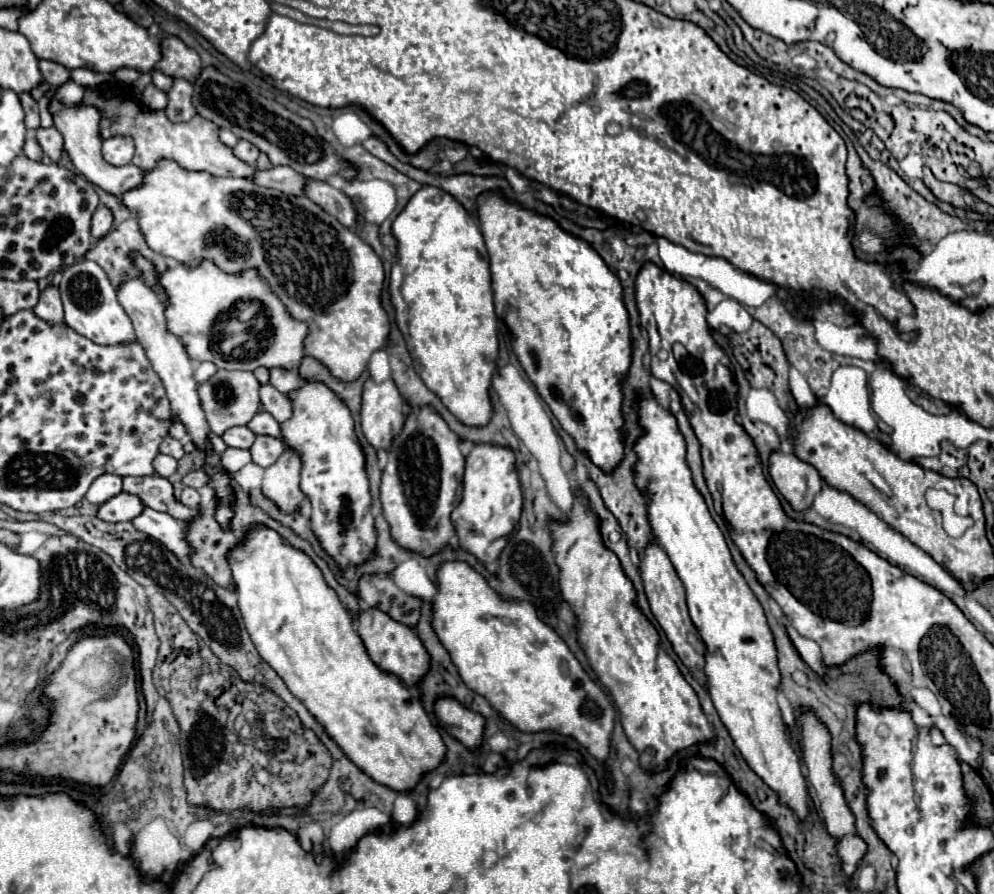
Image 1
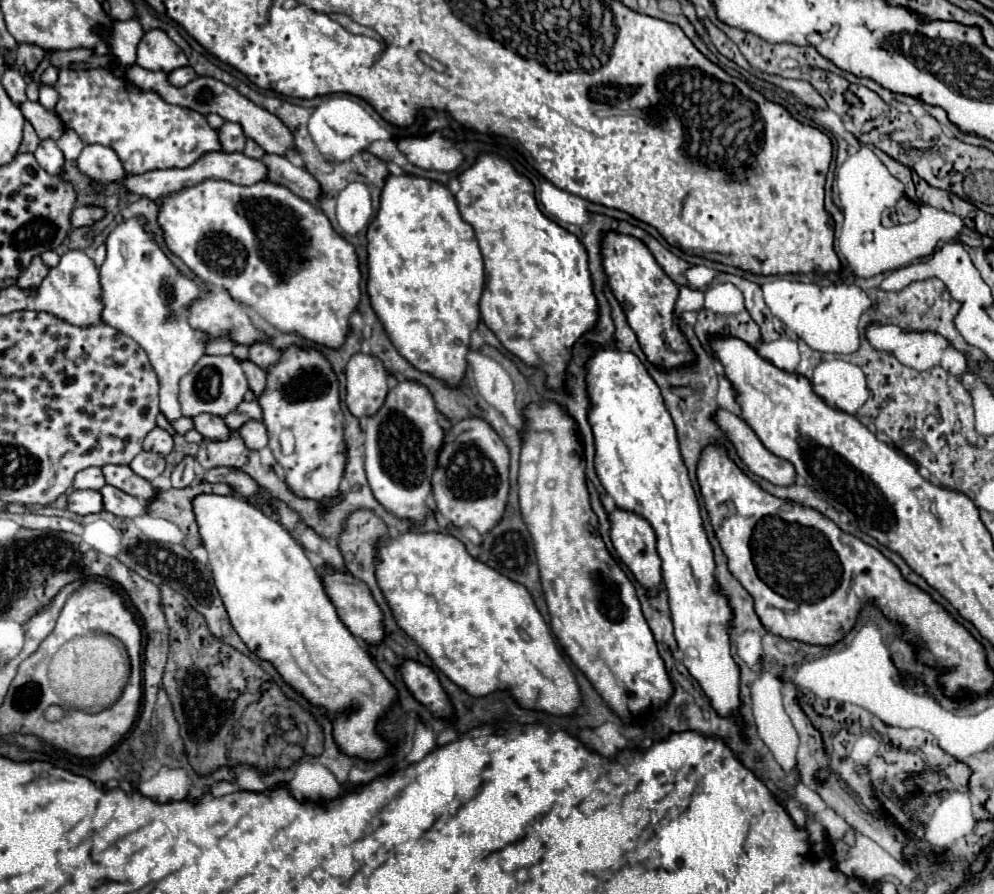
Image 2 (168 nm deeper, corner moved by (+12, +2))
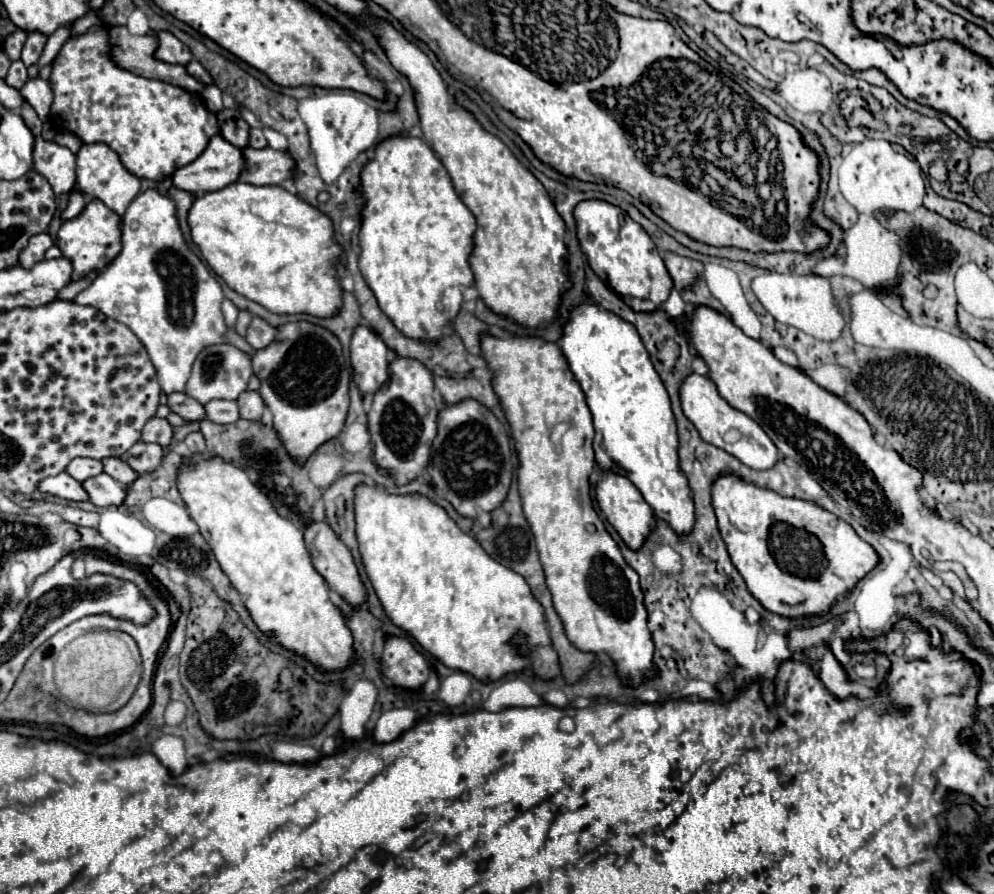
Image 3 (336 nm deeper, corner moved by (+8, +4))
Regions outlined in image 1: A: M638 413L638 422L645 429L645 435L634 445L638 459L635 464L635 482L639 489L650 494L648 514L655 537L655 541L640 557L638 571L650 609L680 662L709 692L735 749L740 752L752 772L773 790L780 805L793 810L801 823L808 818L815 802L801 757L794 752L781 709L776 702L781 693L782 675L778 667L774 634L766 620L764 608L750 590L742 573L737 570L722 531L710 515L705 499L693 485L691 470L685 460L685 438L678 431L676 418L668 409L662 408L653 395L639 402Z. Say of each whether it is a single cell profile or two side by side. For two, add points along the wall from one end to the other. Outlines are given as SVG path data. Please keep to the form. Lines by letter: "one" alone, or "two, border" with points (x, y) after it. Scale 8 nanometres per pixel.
A: two, border (656, 540), (683, 583), (689, 617), (705, 645), (703, 672), (706, 687)

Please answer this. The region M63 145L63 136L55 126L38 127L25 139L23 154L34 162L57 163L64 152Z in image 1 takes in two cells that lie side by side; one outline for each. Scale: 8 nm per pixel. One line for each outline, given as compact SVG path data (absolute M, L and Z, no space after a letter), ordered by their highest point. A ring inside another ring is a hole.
M55 126L51 128L35 128L32 132L33 137L37 140L37 145L44 151L44 154L52 160L52 163L57 163L63 153L63 136L58 132Z
M32 133L28 134L23 146L23 154L34 162L42 162L42 164L50 164L52 160L44 154L44 151L37 145L37 140Z

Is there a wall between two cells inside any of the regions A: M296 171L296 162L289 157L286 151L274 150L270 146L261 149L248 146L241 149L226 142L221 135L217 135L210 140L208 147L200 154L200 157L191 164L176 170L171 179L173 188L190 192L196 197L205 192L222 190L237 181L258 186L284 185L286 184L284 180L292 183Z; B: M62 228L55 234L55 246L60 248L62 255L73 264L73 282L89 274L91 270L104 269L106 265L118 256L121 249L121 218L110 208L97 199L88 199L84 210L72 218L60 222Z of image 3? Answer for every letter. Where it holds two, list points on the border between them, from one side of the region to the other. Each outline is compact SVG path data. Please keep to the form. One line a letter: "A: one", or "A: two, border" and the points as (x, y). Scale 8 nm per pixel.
A: two, border (243, 149), (244, 166), (237, 178), (238, 180)
B: one

